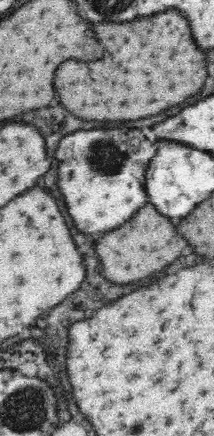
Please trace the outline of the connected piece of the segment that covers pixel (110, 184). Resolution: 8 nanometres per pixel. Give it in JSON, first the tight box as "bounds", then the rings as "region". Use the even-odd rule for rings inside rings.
{"bounds":[55,129,155,233],"region":[[[93,129],[93,131],[75,131],[59,141],[55,159],[59,159],[59,189],[63,201],[73,217],[75,225],[83,233],[107,233],[121,227],[131,219],[145,203],[147,193],[143,191],[145,169],[149,159],[155,155],[153,143],[139,129]],[[111,149],[117,149],[119,155],[113,155]]]}

